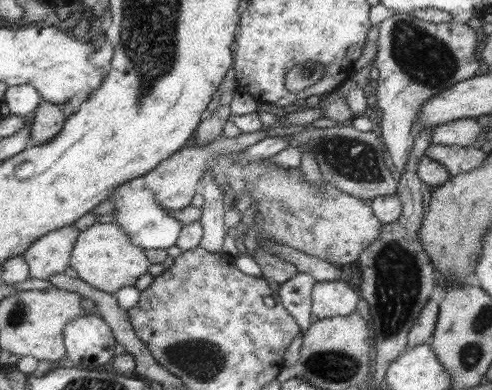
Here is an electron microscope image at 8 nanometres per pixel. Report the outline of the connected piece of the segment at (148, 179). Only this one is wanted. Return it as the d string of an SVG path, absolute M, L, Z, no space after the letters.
M264 127L252 133L242 132L241 135L233 138L219 137L204 146L186 144L185 147L175 152L169 159L163 160L153 171L149 171L144 176L145 187L153 191L155 199L159 200L163 207L175 211L183 210L185 206L191 204L193 196L197 194L197 186L202 181L201 176L209 170L213 160L217 159L219 155L225 155L225 153L238 153L239 151L247 150L249 146L253 146L253 144L257 144L257 142L267 137L266 129L268 128Z

